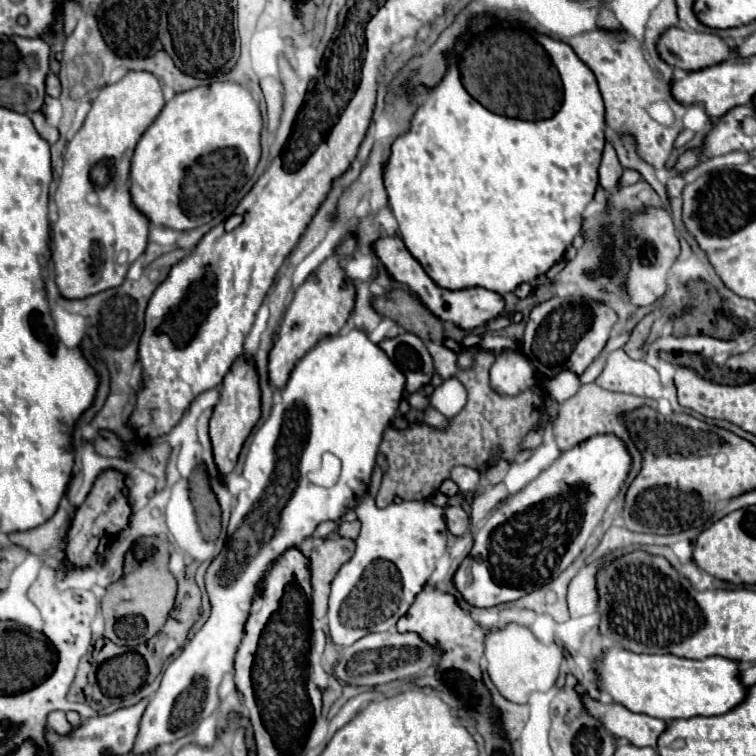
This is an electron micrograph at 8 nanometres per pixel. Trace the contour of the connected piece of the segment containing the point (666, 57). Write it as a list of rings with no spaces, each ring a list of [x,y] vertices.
[[[668,27],[660,35],[656,51],[662,61],[682,71],[710,67],[732,55],[732,47],[728,47],[720,37],[710,33],[684,31],[678,27]]]

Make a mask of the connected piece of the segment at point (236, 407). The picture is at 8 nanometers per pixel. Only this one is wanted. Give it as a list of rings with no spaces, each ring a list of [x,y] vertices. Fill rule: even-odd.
[[[238,359],[232,371],[224,377],[224,383],[220,387],[220,403],[214,407],[214,415],[210,419],[210,441],[214,449],[214,463],[222,479],[226,479],[234,471],[240,449],[258,419],[260,419],[260,387],[256,371],[252,371],[252,363]]]

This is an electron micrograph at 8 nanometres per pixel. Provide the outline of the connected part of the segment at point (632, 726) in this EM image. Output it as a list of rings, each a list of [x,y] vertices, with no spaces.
[[[578,681],[576,693],[582,699],[584,709],[592,715],[610,735],[628,739],[636,747],[656,747],[656,735],[664,731],[664,721],[644,713],[632,713],[618,703],[604,703],[588,695],[586,683]]]

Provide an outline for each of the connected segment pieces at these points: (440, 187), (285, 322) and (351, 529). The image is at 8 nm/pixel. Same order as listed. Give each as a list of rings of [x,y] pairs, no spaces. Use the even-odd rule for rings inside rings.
[[[540,35],[540,45],[546,49],[546,53],[550,55],[552,63],[556,65],[560,79],[562,79],[562,89],[564,89],[564,97],[560,103],[560,109],[554,113],[554,117],[550,119],[542,119],[542,121],[524,121],[524,119],[508,119],[504,115],[492,115],[492,111],[485,107],[480,107],[480,103],[476,103],[476,99],[470,97],[464,87],[460,87],[460,74],[454,57],[448,56],[448,69],[442,77],[442,81],[434,87],[426,87],[426,85],[416,85],[410,89],[408,101],[414,105],[414,115],[410,119],[408,131],[398,135],[396,141],[390,147],[390,157],[384,165],[384,187],[388,191],[388,201],[390,207],[394,211],[394,217],[398,219],[398,227],[400,227],[400,237],[406,245],[406,249],[412,253],[412,257],[424,267],[424,271],[428,273],[428,277],[444,287],[444,289],[464,289],[464,287],[484,287],[496,293],[508,293],[514,291],[520,283],[530,283],[534,285],[536,279],[540,275],[544,275],[548,269],[552,269],[556,263],[560,263],[564,259],[566,247],[572,243],[572,239],[580,233],[582,223],[584,223],[584,209],[586,205],[594,199],[596,189],[598,189],[598,167],[600,167],[600,159],[602,159],[602,149],[604,149],[604,129],[606,129],[606,121],[604,121],[604,103],[602,103],[602,95],[596,83],[596,77],[592,75],[592,71],[588,69],[588,65],[574,53],[574,49],[558,39]]]
[[[350,237],[340,247],[336,247],[334,255],[328,257],[308,279],[300,289],[294,293],[292,303],[288,305],[280,327],[274,335],[274,345],[268,353],[268,383],[274,389],[282,389],[288,381],[288,375],[292,373],[292,367],[312,349],[320,339],[334,337],[340,333],[340,329],[346,325],[352,309],[354,309],[354,287],[348,283],[344,271],[340,269],[338,261],[352,253],[356,247],[356,241]]]
[[[342,521],[342,523],[340,523],[340,527],[338,527],[338,533],[340,533],[342,537],[356,539],[356,537],[358,537],[358,533],[360,533],[360,523],[358,523],[358,521],[352,521],[352,523]]]

